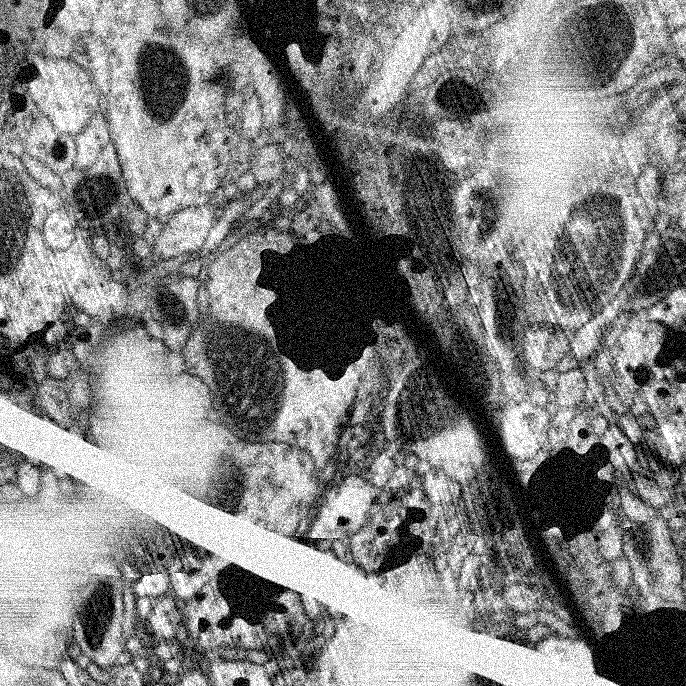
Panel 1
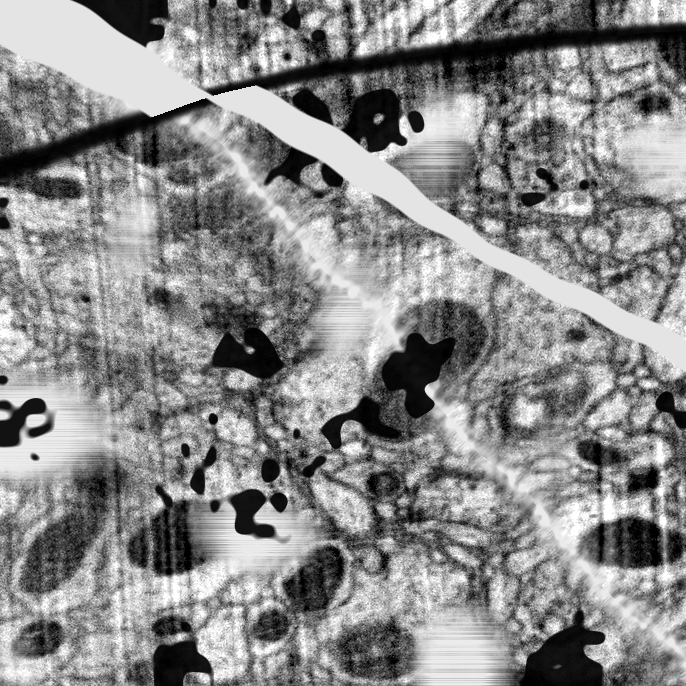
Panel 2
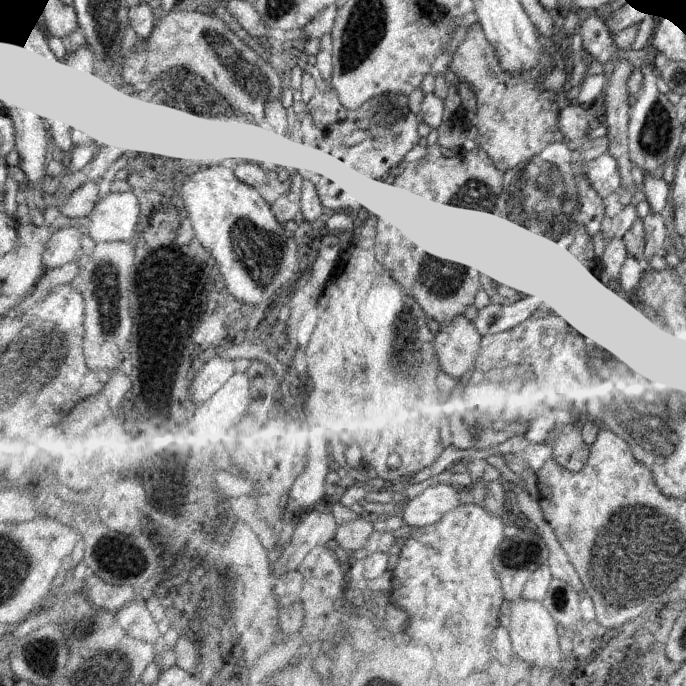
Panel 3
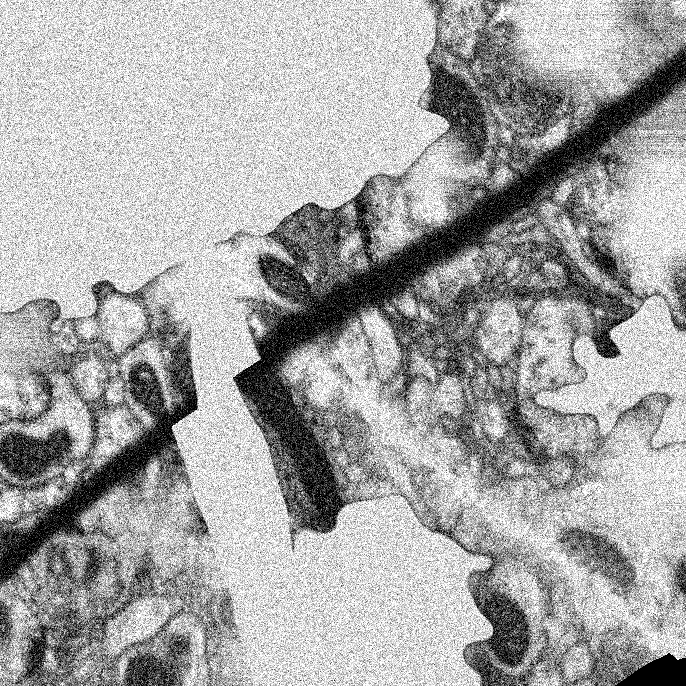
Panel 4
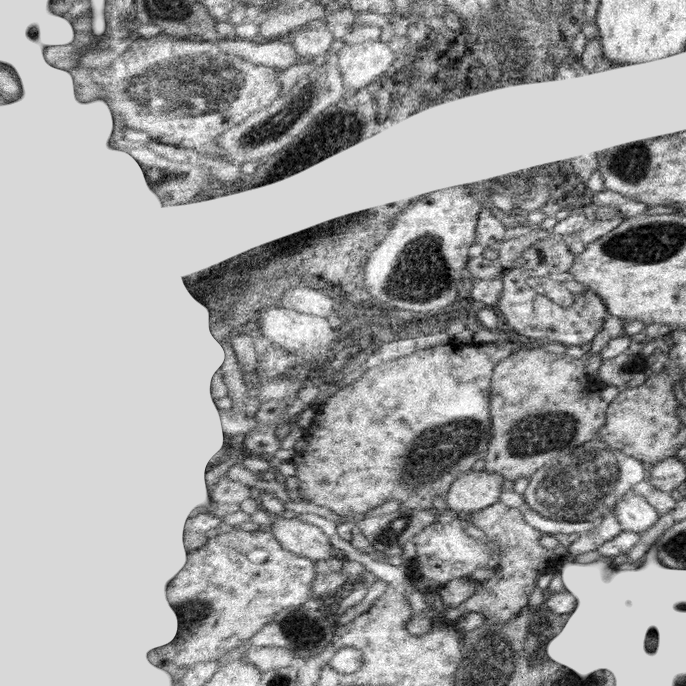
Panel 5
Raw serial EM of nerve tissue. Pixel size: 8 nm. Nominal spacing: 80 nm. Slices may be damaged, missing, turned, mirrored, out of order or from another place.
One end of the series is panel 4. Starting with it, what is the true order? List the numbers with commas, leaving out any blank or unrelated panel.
4, 3, 5, 1, 2

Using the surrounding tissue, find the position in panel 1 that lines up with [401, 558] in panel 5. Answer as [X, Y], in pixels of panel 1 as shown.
[146, 316]

